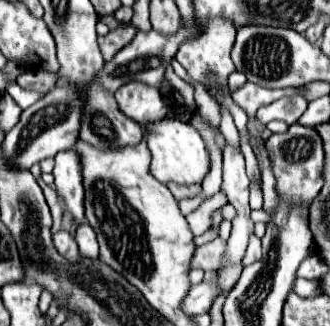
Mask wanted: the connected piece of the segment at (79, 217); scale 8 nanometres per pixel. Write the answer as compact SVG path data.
M73 149L55 155L55 189L63 197L67 211L77 223L83 223L83 177L79 167L79 155Z

